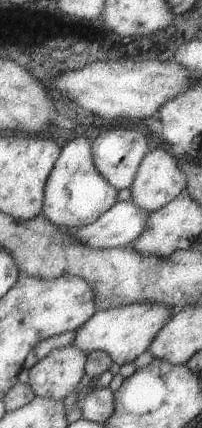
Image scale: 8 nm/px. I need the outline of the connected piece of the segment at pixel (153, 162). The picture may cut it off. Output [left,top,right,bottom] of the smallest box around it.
[130,148,186,213]

